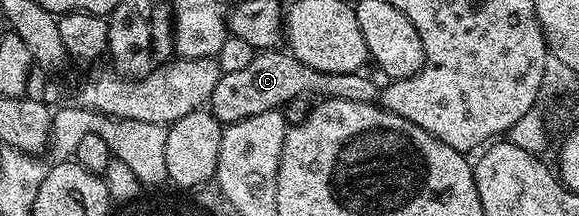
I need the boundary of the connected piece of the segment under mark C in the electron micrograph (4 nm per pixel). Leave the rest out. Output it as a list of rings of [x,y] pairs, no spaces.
[[[260,49],[242,69],[221,74],[218,85],[214,85],[210,110],[221,125],[227,125],[246,117],[256,117],[258,113],[287,108],[287,103],[292,103],[303,95],[313,95],[313,100],[316,101],[341,99],[375,103],[381,90],[381,84],[376,84],[368,73],[322,73],[298,61],[287,50]]]

